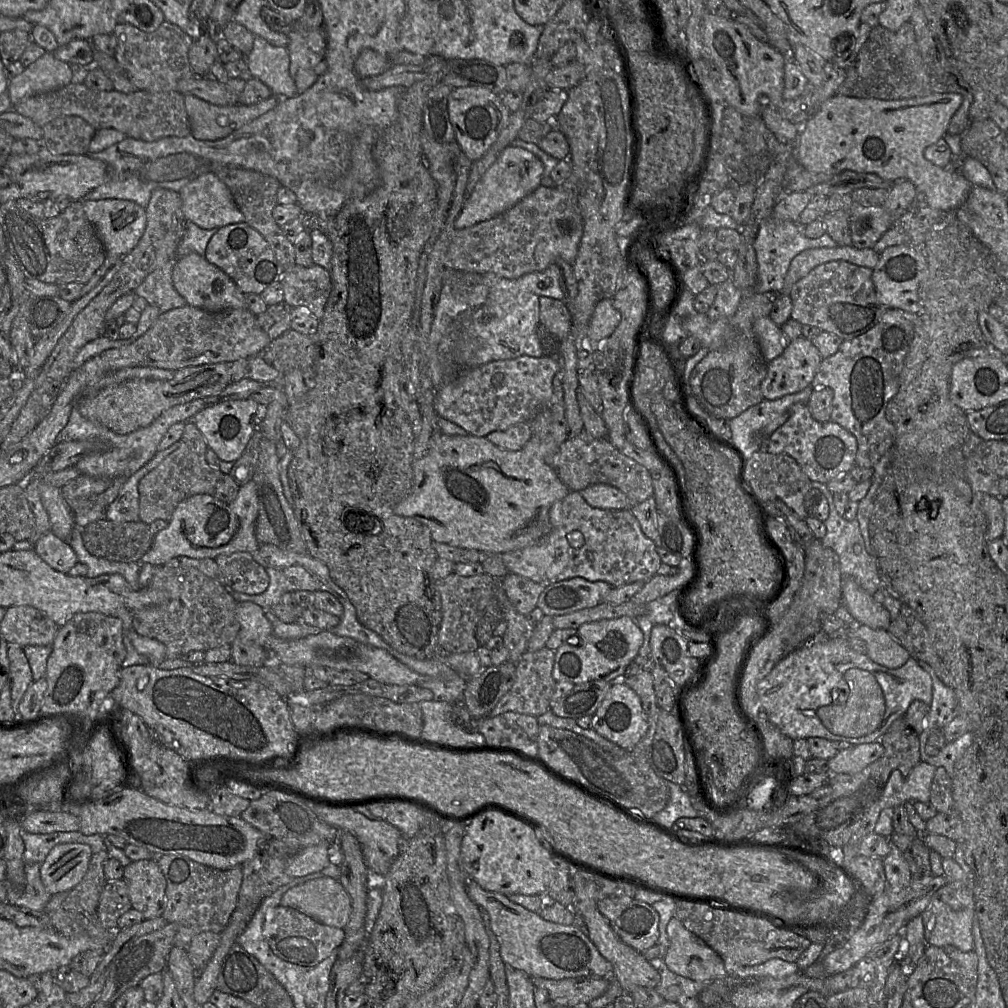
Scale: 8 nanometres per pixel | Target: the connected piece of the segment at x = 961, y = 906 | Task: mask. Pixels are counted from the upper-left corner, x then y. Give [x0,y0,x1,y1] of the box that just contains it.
[921,878,974,952]

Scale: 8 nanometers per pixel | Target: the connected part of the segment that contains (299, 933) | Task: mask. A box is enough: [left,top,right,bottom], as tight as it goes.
[263,905,344,966]

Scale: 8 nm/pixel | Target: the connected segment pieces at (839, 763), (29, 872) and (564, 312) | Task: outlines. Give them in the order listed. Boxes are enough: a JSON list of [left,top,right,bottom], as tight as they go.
[[828,742,884,774],[5,863,52,912],[540,299,572,343]]

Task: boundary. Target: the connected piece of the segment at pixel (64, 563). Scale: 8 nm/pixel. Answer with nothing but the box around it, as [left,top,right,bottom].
[34,531,78,573]

